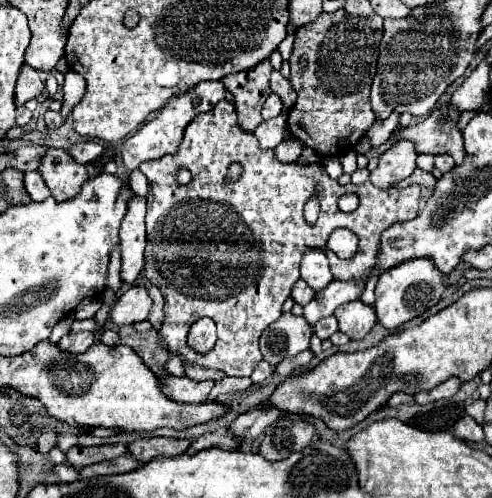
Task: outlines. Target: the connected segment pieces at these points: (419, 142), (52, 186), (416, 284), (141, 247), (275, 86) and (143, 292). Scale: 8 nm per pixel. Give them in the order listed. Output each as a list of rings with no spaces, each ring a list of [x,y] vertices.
[[[451,103],[435,107],[429,117],[417,125],[409,125],[409,127],[399,127],[391,133],[389,141],[405,141],[409,139],[411,143],[415,143],[415,151],[417,153],[447,153],[455,159],[455,163],[465,163],[467,153],[463,147],[463,135],[457,129],[457,121],[459,121],[459,111],[457,107],[453,107]]]
[[[49,147],[39,173],[55,201],[73,199],[77,193],[81,193],[81,185],[89,181],[85,165],[77,163],[65,149],[55,147]]]
[[[409,259],[399,263],[397,267],[391,267],[379,275],[377,287],[375,287],[375,313],[377,321],[385,329],[397,329],[409,319],[419,317],[425,309],[439,303],[441,293],[445,291],[447,283],[443,281],[443,275],[435,269],[431,259]]]
[[[133,195],[127,203],[127,213],[121,221],[119,239],[121,239],[121,279],[125,283],[135,283],[137,275],[143,269],[143,251],[145,251],[146,225],[145,216],[147,212],[147,201],[145,197]]]
[[[273,71],[271,73],[271,91],[281,97],[283,107],[285,107],[283,111],[287,113],[293,107],[293,103],[295,103],[295,91],[293,91],[291,83],[279,71]]]
[[[135,285],[127,289],[119,299],[113,303],[109,311],[109,323],[115,327],[131,325],[135,321],[145,321],[151,309],[151,297],[143,285]]]

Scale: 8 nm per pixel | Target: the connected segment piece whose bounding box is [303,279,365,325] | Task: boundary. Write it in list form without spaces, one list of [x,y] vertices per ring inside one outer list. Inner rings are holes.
[[[365,279],[361,283],[355,281],[331,281],[327,287],[323,287],[321,291],[315,293],[315,299],[309,301],[303,309],[303,317],[307,319],[309,325],[315,325],[319,319],[333,315],[333,311],[341,305],[341,303],[349,303],[361,297],[365,287]]]

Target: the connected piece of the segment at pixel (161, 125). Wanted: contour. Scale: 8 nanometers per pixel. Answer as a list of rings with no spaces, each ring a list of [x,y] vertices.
[[[205,81],[199,83],[197,87],[193,87],[193,91],[187,91],[185,95],[181,95],[179,99],[171,99],[169,105],[165,105],[165,109],[161,109],[161,113],[149,121],[147,125],[143,125],[135,135],[131,135],[129,139],[125,139],[122,144],[121,154],[123,163],[129,171],[137,169],[143,161],[149,159],[159,159],[165,153],[173,153],[177,151],[177,145],[181,141],[183,129],[187,127],[187,123],[197,115],[197,113],[205,113],[209,109],[213,109],[219,101],[225,99],[225,87],[221,81]]]

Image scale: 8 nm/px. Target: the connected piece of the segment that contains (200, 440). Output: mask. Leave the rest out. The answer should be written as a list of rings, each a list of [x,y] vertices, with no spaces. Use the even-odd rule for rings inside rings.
[[[219,429],[215,433],[205,433],[201,437],[197,437],[195,441],[191,441],[189,449],[187,449],[187,455],[195,455],[203,449],[211,449],[211,447],[219,447],[219,449],[237,449],[239,443],[237,439],[229,437],[229,431],[227,429]]]

